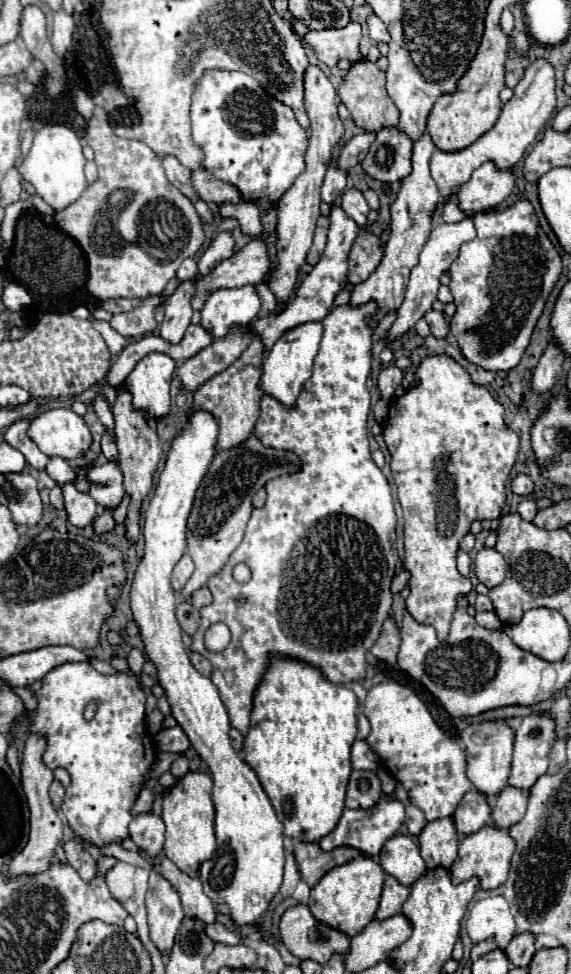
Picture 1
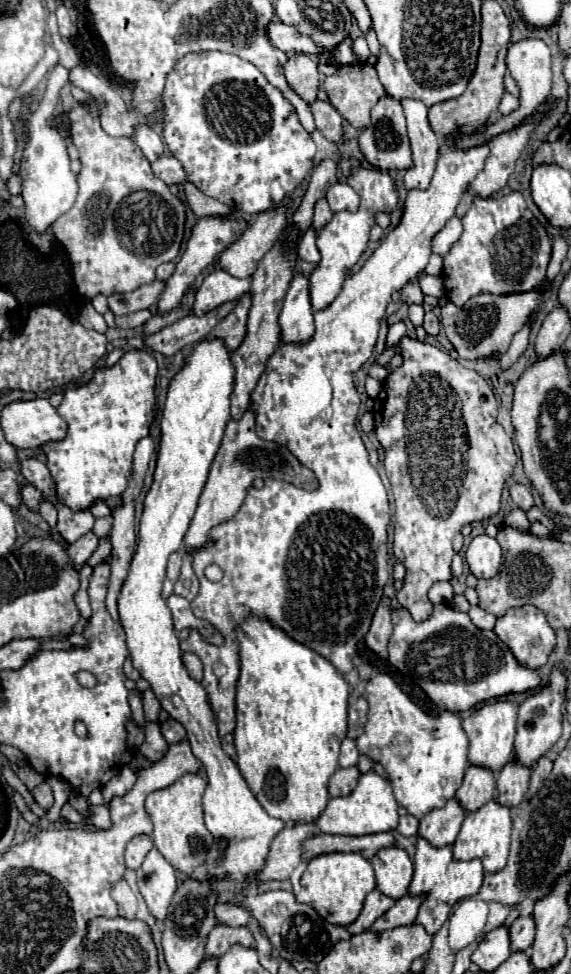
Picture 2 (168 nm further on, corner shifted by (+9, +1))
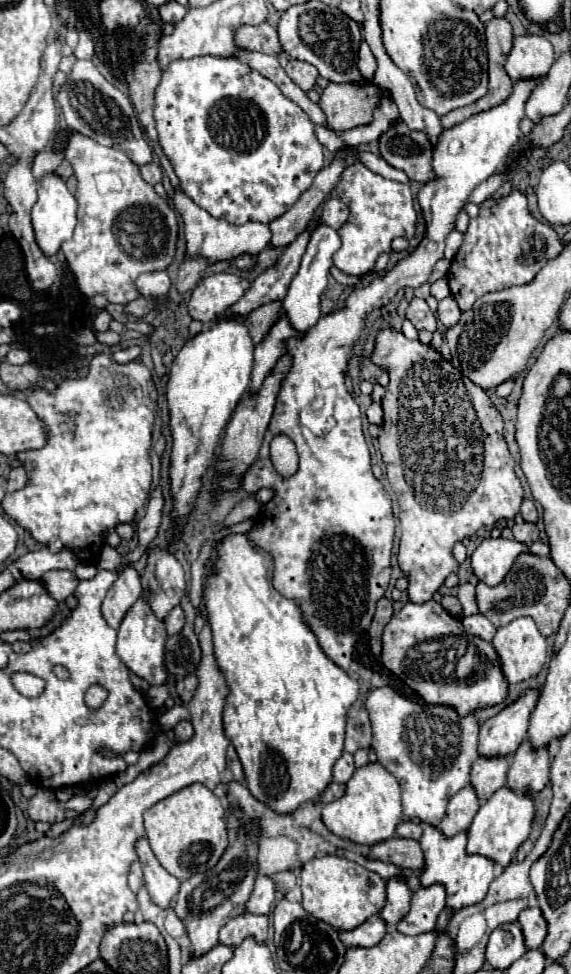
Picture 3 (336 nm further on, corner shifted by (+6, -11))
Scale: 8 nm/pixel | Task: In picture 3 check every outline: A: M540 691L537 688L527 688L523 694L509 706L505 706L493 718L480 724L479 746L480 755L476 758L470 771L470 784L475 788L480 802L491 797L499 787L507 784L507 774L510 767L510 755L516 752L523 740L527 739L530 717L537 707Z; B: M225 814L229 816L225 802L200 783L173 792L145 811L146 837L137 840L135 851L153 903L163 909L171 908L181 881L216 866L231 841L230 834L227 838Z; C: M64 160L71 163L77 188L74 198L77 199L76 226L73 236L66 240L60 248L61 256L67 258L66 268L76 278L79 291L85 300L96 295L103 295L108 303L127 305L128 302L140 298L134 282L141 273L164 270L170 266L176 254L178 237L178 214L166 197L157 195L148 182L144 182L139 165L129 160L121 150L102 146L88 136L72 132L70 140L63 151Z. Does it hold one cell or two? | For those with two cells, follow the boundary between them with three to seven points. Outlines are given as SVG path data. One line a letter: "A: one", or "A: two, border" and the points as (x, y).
A: two, border (480, 755), (505, 754), (509, 757)
B: two, border (146, 836), (156, 859), (180, 881)
C: one

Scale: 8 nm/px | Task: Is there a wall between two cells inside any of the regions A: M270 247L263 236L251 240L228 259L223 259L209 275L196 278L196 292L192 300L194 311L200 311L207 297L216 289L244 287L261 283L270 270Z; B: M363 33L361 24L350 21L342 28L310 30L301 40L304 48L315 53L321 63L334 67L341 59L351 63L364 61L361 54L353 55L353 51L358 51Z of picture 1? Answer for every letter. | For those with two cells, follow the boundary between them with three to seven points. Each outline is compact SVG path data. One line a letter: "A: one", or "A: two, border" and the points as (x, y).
A: one
B: one

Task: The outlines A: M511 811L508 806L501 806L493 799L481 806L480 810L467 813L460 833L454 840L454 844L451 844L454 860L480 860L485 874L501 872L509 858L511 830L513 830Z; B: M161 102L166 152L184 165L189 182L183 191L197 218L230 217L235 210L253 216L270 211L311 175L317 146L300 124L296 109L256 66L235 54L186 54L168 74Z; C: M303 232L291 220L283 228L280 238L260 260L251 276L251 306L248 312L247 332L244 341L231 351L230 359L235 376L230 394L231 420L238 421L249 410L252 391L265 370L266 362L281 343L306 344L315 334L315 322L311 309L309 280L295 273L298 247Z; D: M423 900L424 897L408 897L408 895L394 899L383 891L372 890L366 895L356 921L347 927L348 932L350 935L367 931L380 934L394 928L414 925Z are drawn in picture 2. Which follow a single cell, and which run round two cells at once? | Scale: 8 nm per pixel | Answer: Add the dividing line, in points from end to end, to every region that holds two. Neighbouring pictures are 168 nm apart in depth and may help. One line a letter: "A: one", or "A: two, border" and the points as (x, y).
A: one
B: two, border (189, 181), (211, 197), (215, 197), (230, 205), (234, 211)
C: two, border (295, 273), (289, 282), (277, 318), (281, 342)
D: two, border (396, 899), (391, 908), (381, 915), (368, 928), (369, 930)

